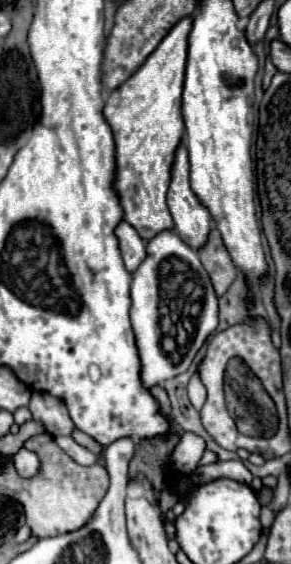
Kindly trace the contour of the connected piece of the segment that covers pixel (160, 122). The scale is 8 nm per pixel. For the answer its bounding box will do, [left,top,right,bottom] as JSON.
[105,17,191,241]

